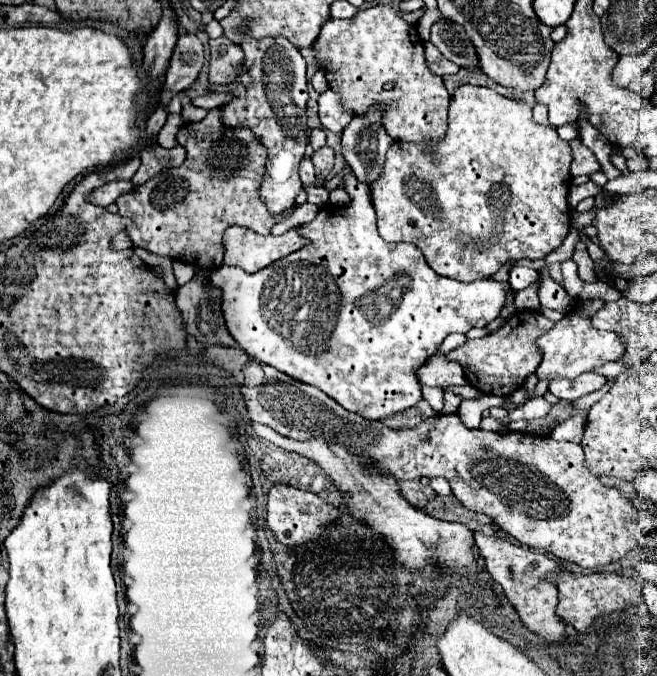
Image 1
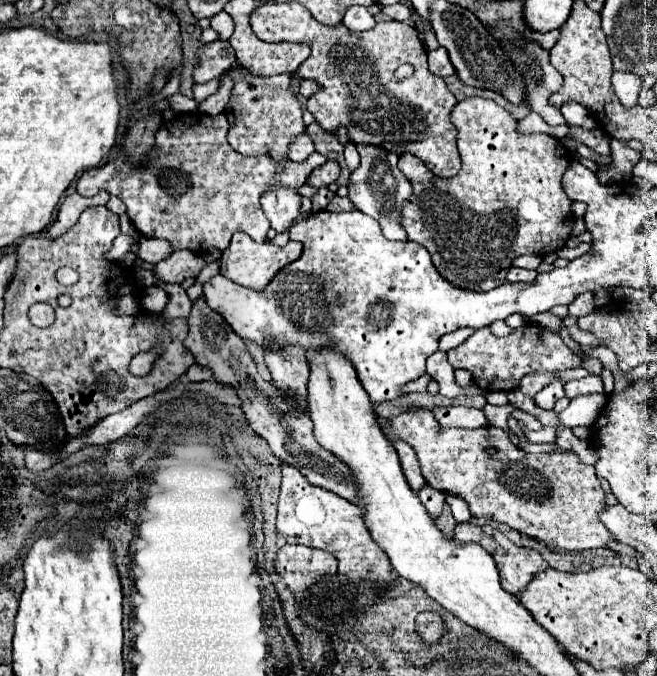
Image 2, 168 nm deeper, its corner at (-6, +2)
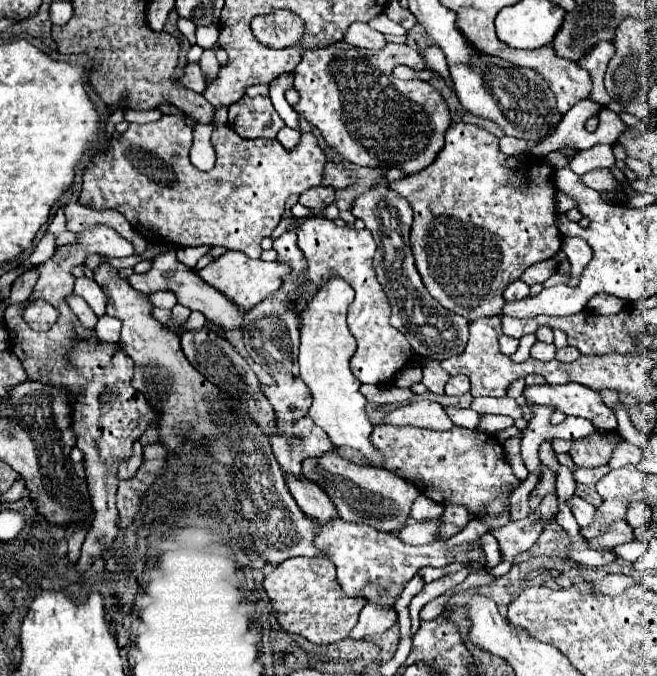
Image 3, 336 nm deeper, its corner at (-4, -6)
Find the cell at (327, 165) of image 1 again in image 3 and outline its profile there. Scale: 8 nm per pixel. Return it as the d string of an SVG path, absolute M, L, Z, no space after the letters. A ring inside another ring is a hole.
M317 185L313 189L307 189L305 193L301 193L299 197L299 203L313 209L311 215L321 215L321 211L333 203L333 197L335 197L335 189L329 189L325 185Z

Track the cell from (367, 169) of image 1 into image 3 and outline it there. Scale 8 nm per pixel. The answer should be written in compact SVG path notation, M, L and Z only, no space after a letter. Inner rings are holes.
M379 177L371 189L367 189L365 193L353 199L351 213L365 223L365 227L373 233L373 239L377 243L377 253L375 253L377 279L383 285L393 307L391 325L397 327L409 339L411 347L421 357L443 361L447 357L463 353L469 339L469 321L461 315L451 313L441 303L437 303L429 295L417 273L415 259L409 245L409 231L413 221L413 211L409 201L405 201L405 197L389 189L387 177Z

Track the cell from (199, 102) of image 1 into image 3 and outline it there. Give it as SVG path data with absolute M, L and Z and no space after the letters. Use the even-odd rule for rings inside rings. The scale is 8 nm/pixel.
M125 109L125 121L129 123L151 123L161 119L163 113L159 109L149 109L149 111L133 111L133 109Z

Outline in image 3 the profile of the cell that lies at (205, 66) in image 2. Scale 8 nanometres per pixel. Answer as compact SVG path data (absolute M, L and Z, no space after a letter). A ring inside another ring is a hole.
M189 63L185 67L185 75L179 79L179 83L185 85L187 89L193 89L195 93L203 93L205 85L207 85L207 79L205 79L205 73L201 71L201 65L199 63Z

